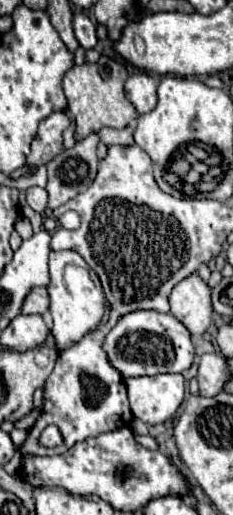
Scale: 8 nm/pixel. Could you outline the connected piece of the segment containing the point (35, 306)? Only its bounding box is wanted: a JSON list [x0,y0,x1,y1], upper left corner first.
[22,287,48,315]

